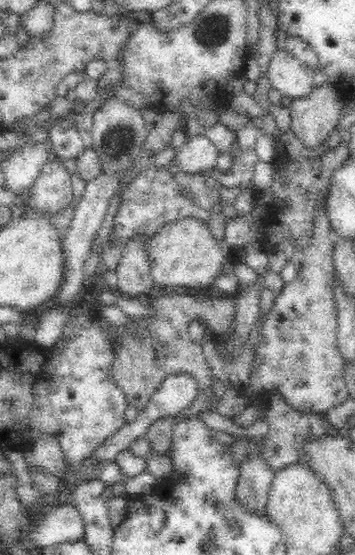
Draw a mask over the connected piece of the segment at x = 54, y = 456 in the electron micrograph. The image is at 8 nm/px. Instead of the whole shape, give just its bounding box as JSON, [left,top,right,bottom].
[24,435,64,479]

